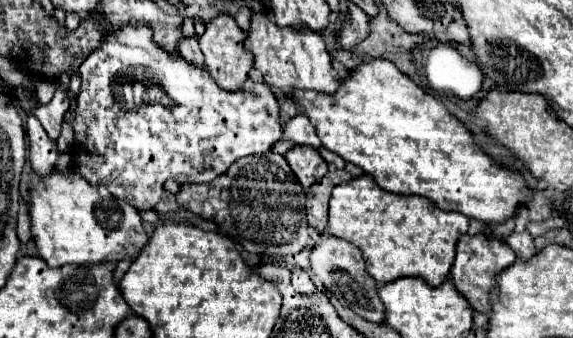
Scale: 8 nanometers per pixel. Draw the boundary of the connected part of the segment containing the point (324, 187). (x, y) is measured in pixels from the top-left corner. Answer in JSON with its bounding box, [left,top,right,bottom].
[306,168,350,232]

